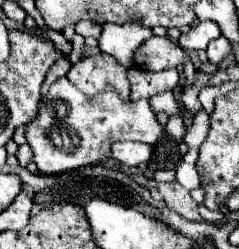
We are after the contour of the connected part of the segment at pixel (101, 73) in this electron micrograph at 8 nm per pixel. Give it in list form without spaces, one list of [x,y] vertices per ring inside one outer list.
[[[100,52],[96,56],[84,58],[82,62],[74,64],[66,76],[88,96],[102,92],[106,86],[112,86],[124,98],[128,98],[130,84],[128,84],[126,72],[128,70],[116,58]]]

